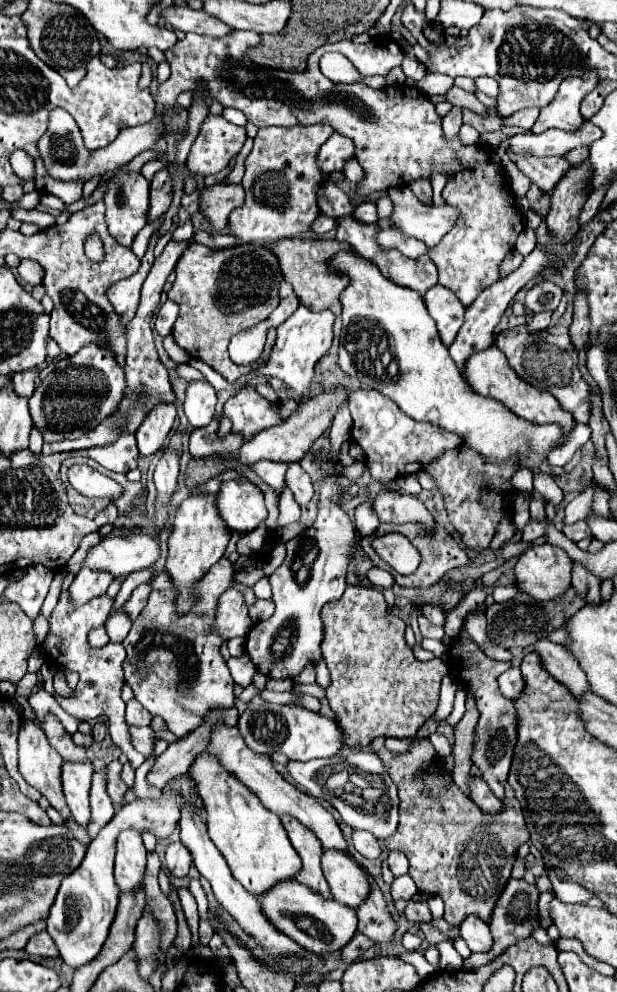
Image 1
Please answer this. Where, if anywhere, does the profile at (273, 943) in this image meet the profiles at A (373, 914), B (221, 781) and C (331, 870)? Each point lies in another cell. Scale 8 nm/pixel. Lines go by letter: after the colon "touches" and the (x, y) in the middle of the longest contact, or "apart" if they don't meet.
A: apart
B: touches (224, 858)
C: apart

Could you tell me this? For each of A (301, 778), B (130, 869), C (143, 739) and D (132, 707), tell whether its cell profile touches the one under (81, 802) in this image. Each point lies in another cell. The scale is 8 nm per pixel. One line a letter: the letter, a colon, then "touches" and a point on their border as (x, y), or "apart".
A: apart
B: apart
C: apart
D: apart

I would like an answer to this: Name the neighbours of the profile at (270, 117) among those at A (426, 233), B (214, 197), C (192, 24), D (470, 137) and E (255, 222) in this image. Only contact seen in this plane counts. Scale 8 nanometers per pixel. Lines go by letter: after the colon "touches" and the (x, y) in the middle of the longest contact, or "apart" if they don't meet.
A: touches (452, 226)
B: apart
C: touches (208, 34)
D: touches (463, 142)
E: touches (300, 125)

